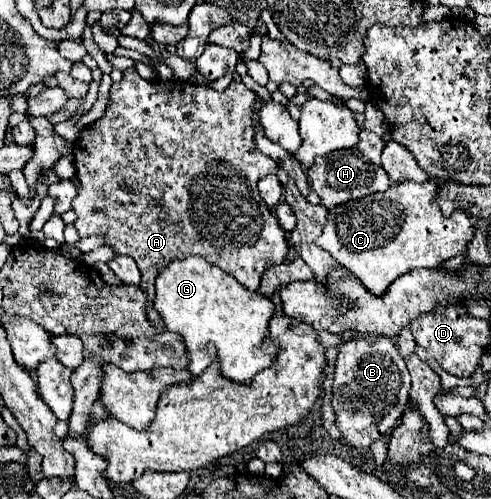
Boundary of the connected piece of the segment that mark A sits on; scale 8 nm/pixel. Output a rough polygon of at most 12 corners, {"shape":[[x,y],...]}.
{"shape":[[110,86],[72,202],[154,280],[202,256],[256,290],[288,260],[260,198],[256,92]]}

